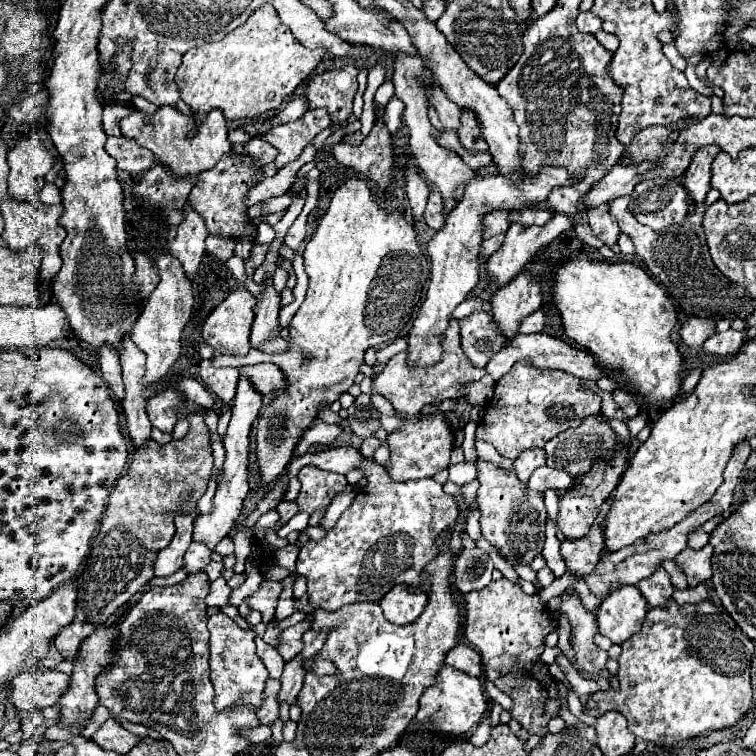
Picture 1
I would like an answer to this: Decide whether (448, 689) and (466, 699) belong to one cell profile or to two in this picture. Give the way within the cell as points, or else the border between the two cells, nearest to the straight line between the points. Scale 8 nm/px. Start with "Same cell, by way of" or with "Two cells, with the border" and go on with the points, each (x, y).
Same cell, by way of (466, 698)

